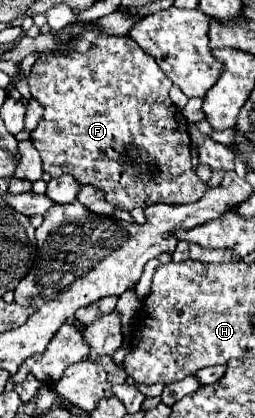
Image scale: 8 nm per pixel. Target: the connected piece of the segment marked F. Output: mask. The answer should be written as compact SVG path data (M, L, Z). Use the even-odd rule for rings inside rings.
M104 37L100 39L92 49L88 49L86 53L76 53L70 51L66 55L48 55L46 59L38 59L28 75L28 85L32 91L32 97L42 105L44 115L40 125L32 131L30 139L34 143L34 147L38 149L40 157L42 157L42 167L44 171L48 171L52 177L60 177L62 173L72 175L74 179L78 179L78 183L82 185L92 185L100 191L106 193L106 201L114 203L114 207L124 209L124 211L132 211L134 207L150 207L156 203L194 203L198 201L204 191L208 189L204 181L200 181L200 177L192 171L192 141L190 141L190 133L188 133L188 121L184 119L184 115L178 113L178 109L174 107L174 103L170 101L170 79L162 73L162 69L158 67L156 59L152 55L146 55L146 51L142 51L138 47L138 43L134 43L134 39L130 37Z

